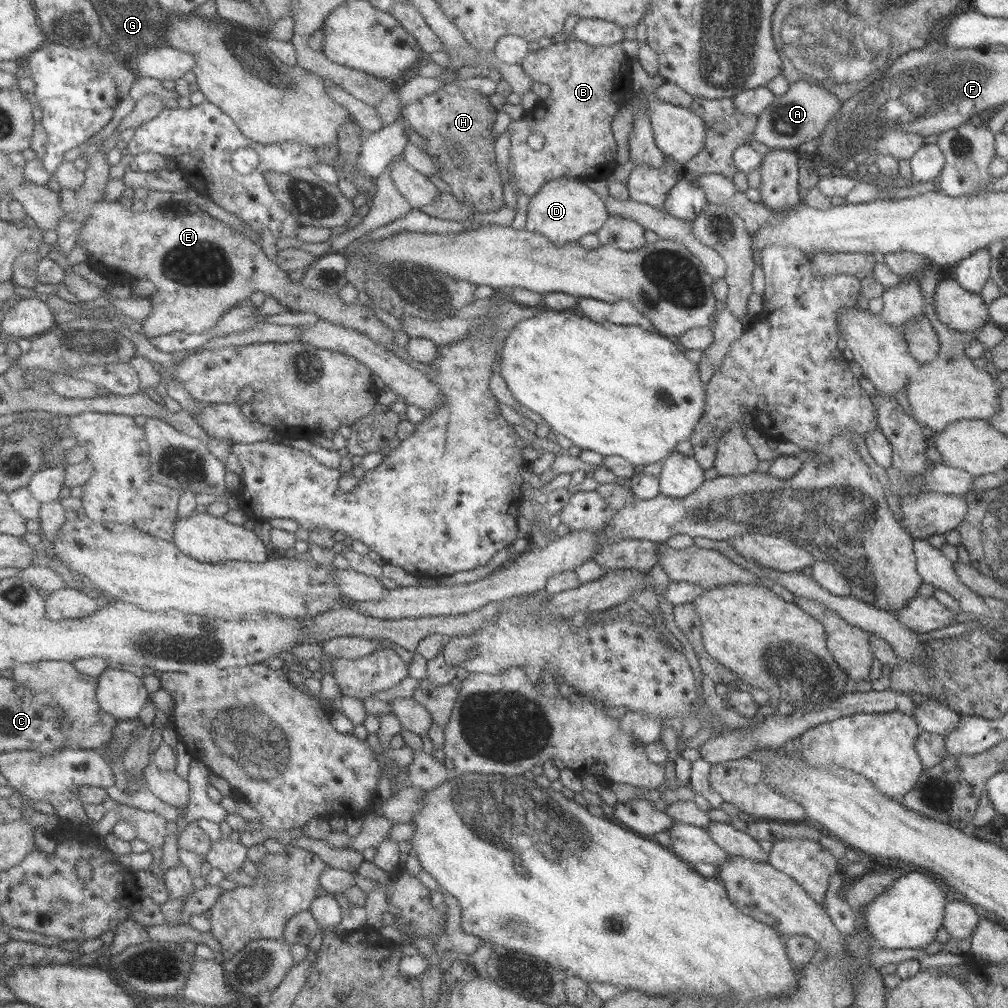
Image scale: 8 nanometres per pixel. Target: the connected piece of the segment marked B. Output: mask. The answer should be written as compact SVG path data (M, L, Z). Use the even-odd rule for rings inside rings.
M564 40L551 44L547 48L539 48L527 52L526 58L519 62L521 71L525 72L531 81L546 85L550 91L545 99L539 99L539 112L531 108L527 116L518 120L510 120L506 131L511 146L509 147L509 162L513 165L512 175L516 191L532 197L547 181L561 177L597 181L607 179L616 168L617 144L611 133L611 120L631 95L629 58L621 48L621 44L611 46L592 46L577 40ZM537 134L543 138L540 150L532 150L527 145L527 137Z

